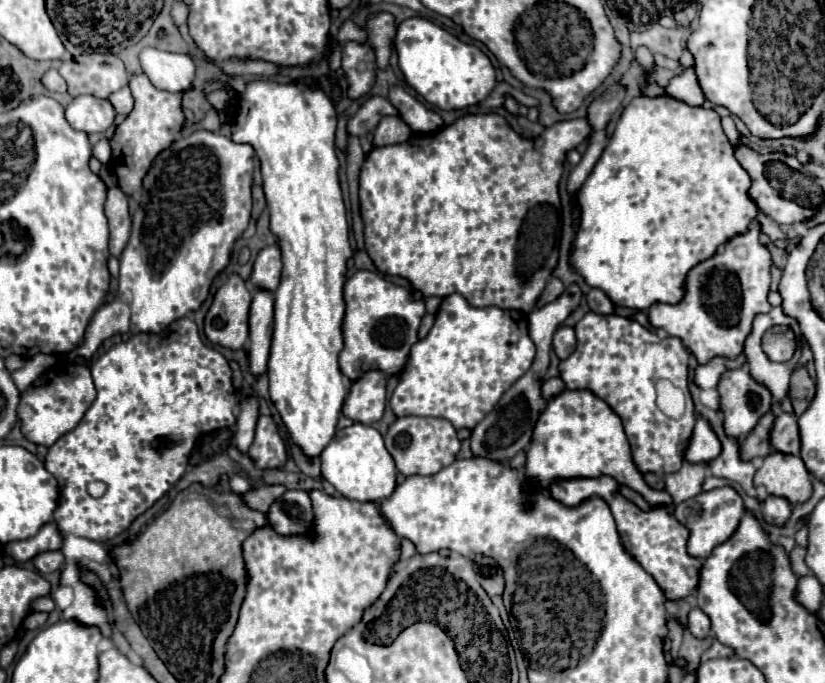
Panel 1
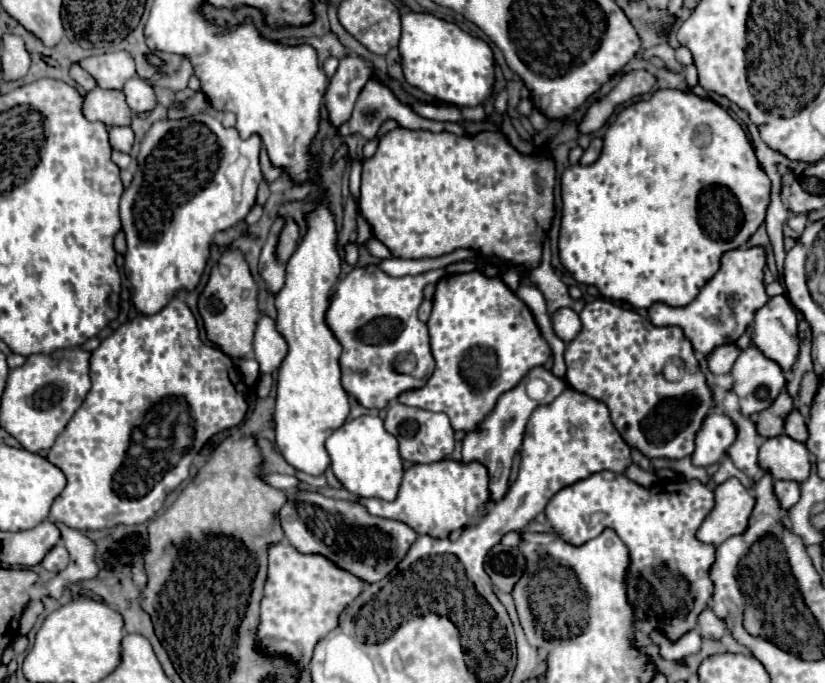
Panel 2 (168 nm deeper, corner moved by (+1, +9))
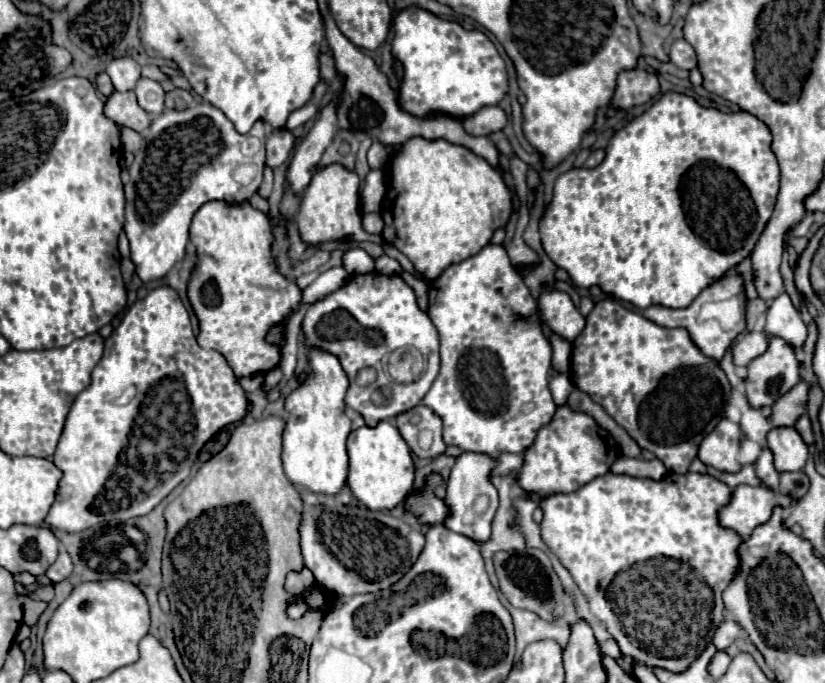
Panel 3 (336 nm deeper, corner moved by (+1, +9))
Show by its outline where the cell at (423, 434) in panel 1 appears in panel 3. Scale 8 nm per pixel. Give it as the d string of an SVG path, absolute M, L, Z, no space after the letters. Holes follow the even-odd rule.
M418 405L418 407L398 415L396 417L396 427L398 427L400 435L404 437L404 441L410 445L410 449L418 457L438 457L446 449L446 443L442 439L442 419L430 407ZM424 429L430 429L432 435L434 435L434 441L432 441L430 449L422 449L418 445L418 435Z

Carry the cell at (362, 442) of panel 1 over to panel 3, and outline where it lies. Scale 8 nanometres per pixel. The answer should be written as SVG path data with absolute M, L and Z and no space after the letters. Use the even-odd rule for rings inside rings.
M382 421L378 427L362 427L352 431L348 437L348 455L348 487L368 509L390 511L408 497L414 485L414 461L410 447L390 421Z

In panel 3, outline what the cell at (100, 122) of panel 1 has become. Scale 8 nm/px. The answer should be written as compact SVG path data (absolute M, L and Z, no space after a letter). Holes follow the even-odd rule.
M126 91L126 93L114 93L108 97L104 105L106 117L114 119L120 127L130 127L138 133L144 133L150 127L150 115L138 105L136 93Z

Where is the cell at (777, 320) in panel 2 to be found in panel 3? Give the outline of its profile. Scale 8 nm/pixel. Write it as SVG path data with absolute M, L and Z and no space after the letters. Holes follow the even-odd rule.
M786 293L778 295L770 303L764 329L766 329L766 333L770 333L774 337L786 339L796 349L802 347L802 343L806 341L806 335L808 335L808 329L800 317L800 311L792 305L792 301Z

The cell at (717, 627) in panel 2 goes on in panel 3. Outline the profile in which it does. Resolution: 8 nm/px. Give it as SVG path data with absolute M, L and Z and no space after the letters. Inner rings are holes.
M726 619L718 629L716 629L716 635L714 635L714 645L718 651L724 651L728 649L740 635L740 625L734 623L732 619Z

